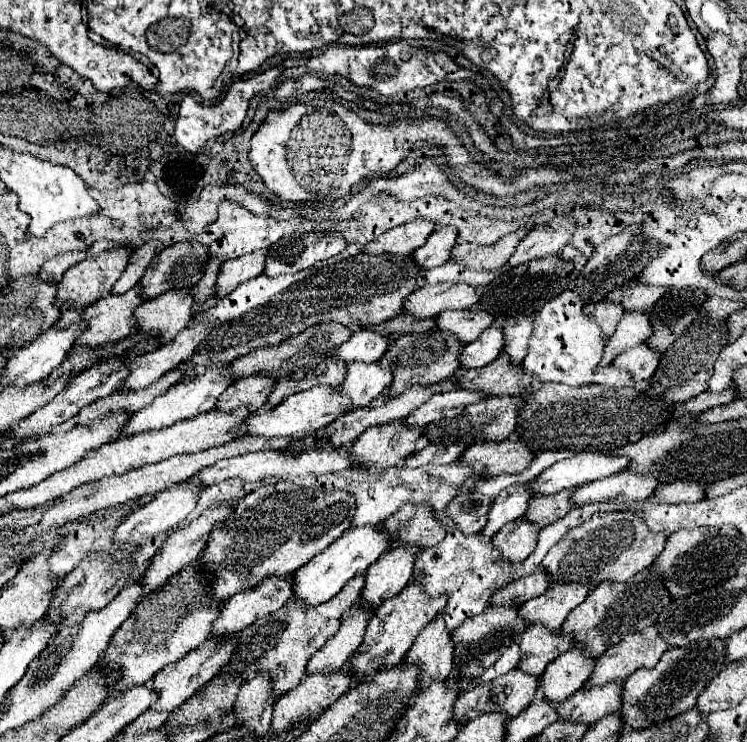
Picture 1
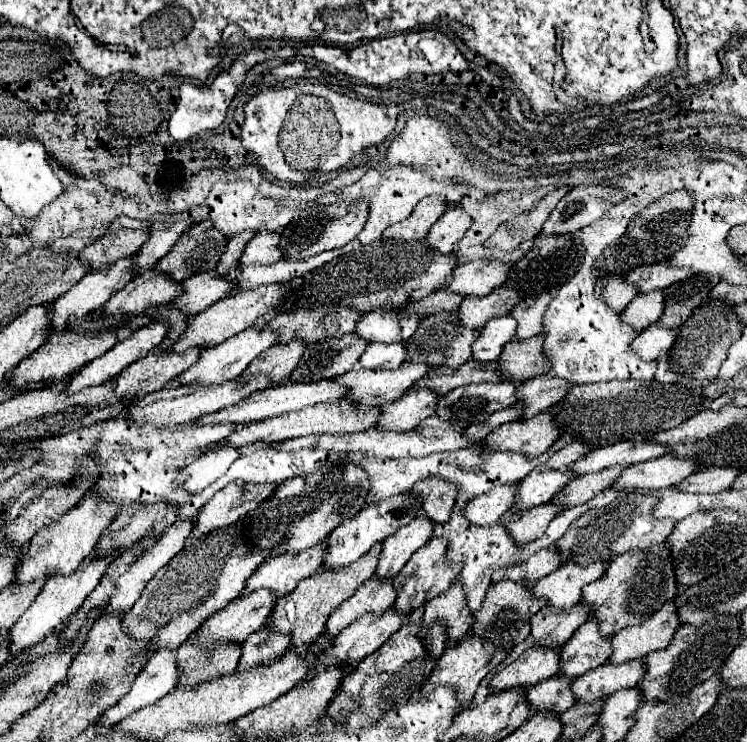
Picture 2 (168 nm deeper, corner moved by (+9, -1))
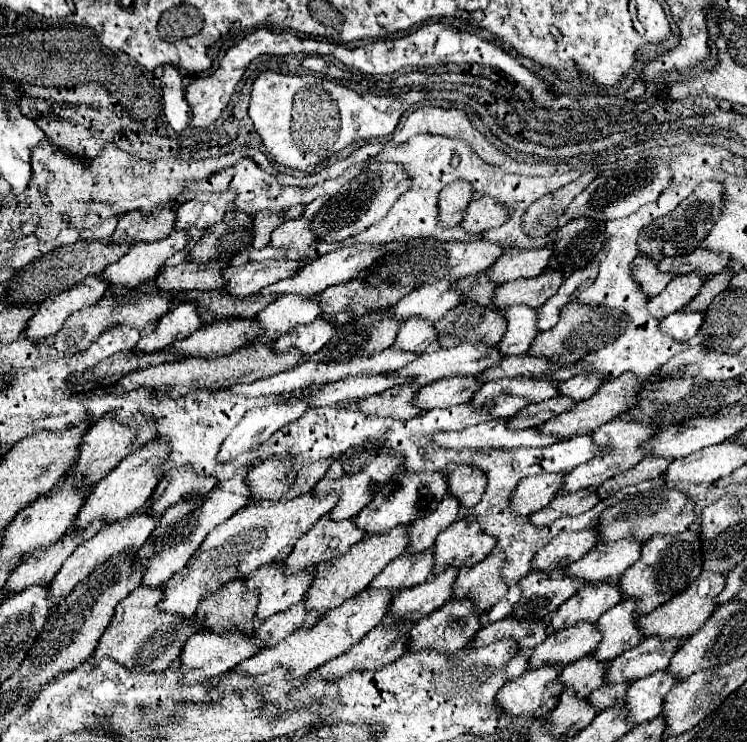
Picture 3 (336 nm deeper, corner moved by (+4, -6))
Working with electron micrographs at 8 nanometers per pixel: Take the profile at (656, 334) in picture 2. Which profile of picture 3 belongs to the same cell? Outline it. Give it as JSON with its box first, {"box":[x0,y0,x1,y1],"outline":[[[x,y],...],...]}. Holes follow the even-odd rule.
{"box":[661,311,703,341],"outline":[[[677,311],[661,321],[661,331],[677,341],[689,341],[701,327],[703,313],[683,313]]]}

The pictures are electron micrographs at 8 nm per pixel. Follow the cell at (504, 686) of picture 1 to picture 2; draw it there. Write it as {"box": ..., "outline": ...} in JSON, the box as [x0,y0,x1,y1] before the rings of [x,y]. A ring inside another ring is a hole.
{"box":[490,648,560,692],"outline":[[[528,648],[518,656],[518,660],[506,668],[500,668],[492,682],[490,692],[500,692],[504,688],[524,686],[530,688],[540,680],[554,676],[560,668],[560,648]]]}

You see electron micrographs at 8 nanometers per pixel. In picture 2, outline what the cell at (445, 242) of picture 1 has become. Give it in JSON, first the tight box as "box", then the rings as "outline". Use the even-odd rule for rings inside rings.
{"box":[428,208,472,254],"outline":[[[448,208],[444,212],[444,216],[440,218],[440,222],[436,222],[436,226],[432,226],[432,230],[428,234],[428,242],[442,254],[448,254],[454,250],[456,242],[460,238],[464,238],[464,234],[468,232],[470,226],[472,226],[472,216],[468,216],[460,208]]]}

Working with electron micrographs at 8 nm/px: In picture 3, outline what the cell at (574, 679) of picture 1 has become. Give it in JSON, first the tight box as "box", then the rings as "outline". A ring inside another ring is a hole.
{"box":[591,599,641,663],"outline":[[[623,599],[601,615],[601,619],[595,623],[601,631],[601,643],[591,651],[591,657],[601,663],[609,663],[641,643],[637,621],[633,619],[633,609],[635,603],[631,599]]]}

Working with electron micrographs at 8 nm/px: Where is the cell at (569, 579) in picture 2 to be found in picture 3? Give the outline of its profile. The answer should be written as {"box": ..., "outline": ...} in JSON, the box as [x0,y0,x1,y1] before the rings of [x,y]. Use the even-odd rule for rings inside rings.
{"box":[565,539,641,585],"outline":[[[623,539],[609,545],[595,545],[585,557],[571,563],[565,569],[565,575],[581,579],[587,585],[597,585],[605,581],[617,581],[623,571],[639,559],[641,543],[635,539]]]}

